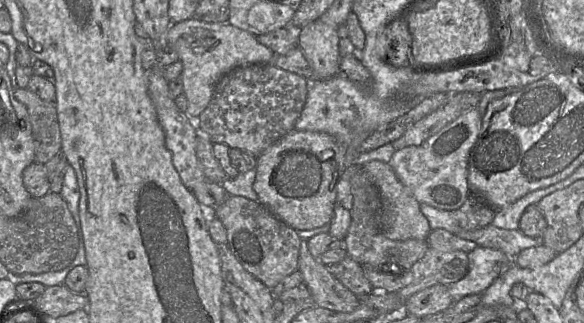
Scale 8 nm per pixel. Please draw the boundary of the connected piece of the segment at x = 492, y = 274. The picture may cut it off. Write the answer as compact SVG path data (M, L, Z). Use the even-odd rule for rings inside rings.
M482 246L468 253L468 257L469 271L466 276L448 286L453 302L467 295L482 295L514 261L500 250Z

